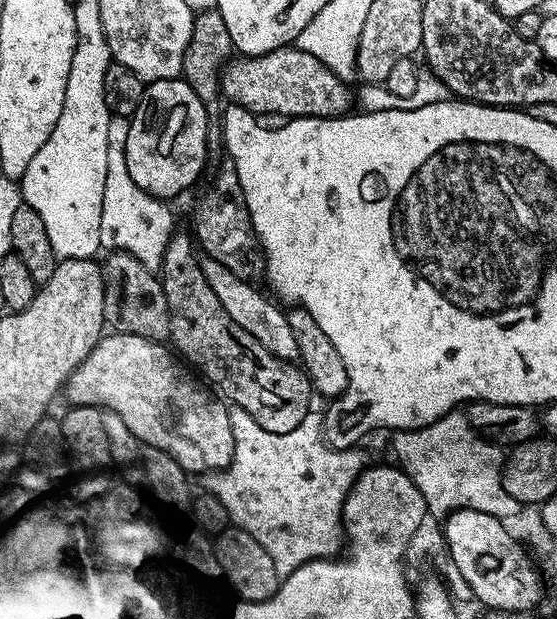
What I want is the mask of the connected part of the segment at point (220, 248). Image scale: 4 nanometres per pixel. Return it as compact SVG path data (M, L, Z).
M229 156L223 157L223 162L219 164L210 187L198 198L198 207L194 210L192 232L200 243L201 249L203 251L206 249L205 253L209 257L217 259L218 262L229 267L230 270L235 270L238 274L245 275L246 266L254 262L254 254L256 258L254 225L244 200L244 188L240 188L234 162Z

